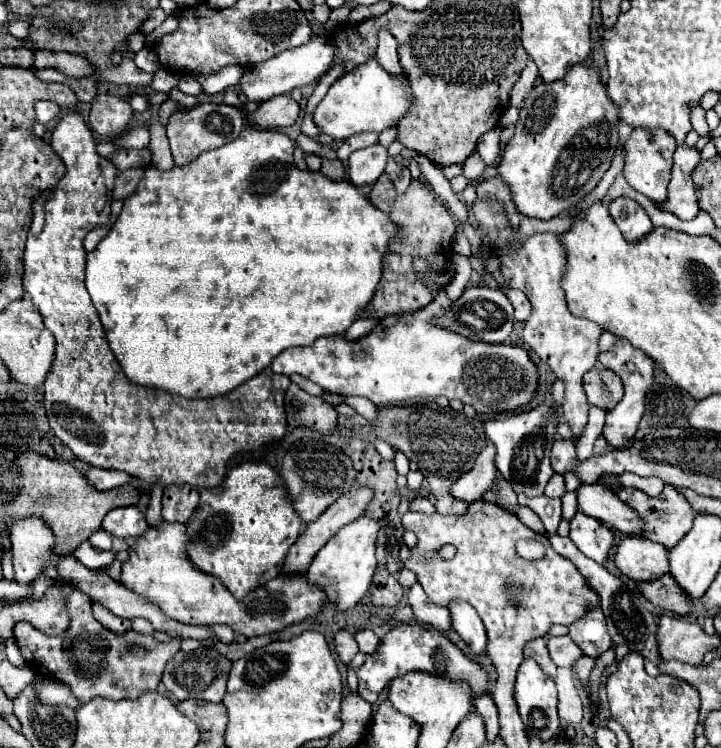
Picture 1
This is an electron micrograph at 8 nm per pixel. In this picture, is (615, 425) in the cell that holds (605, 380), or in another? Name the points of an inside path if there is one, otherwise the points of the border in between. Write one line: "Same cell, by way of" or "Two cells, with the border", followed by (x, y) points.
Two cells, with the border (598, 365), (616, 373), (621, 378), (624, 387), (624, 395), (619, 404), (607, 412)

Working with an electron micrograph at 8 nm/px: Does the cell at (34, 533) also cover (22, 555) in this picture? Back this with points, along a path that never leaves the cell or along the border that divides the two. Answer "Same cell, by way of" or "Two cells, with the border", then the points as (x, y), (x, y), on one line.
Same cell, by way of (28, 544)

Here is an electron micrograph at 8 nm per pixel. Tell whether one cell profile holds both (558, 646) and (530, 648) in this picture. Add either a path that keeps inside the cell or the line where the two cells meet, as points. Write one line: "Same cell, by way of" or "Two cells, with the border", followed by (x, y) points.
Two cells, with the border (546, 638), (546, 644), (549, 655), (551, 656), (553, 663), (555, 663), (555, 665), (558, 667)

